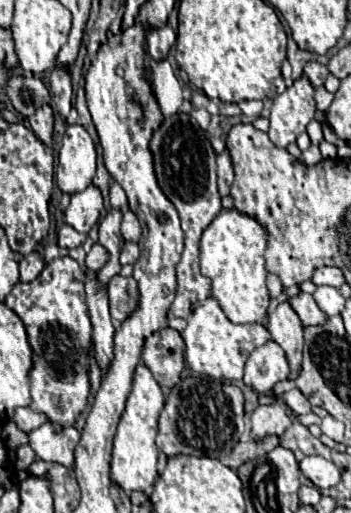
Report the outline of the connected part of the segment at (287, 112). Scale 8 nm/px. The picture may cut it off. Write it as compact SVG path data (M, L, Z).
M302 74L290 88L274 98L268 130L270 140L282 148L286 148L290 142L296 142L296 138L306 132L314 112L314 86Z

